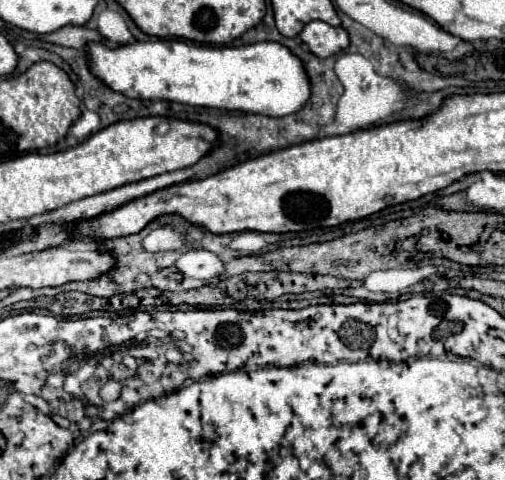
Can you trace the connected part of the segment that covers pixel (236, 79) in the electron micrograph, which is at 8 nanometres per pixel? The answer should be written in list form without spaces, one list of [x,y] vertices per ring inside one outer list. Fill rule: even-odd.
[[[171,39],[171,41],[135,41],[133,45],[123,45],[117,49],[109,49],[101,43],[89,43],[89,69],[111,89],[121,91],[127,97],[167,99],[199,107],[249,111],[269,117],[285,117],[297,113],[299,109],[303,109],[303,105],[307,105],[307,97],[311,97],[311,85],[307,85],[307,73],[303,73],[299,57],[295,57],[291,49],[287,49],[285,45],[273,41],[241,45],[241,47],[211,47]]]

